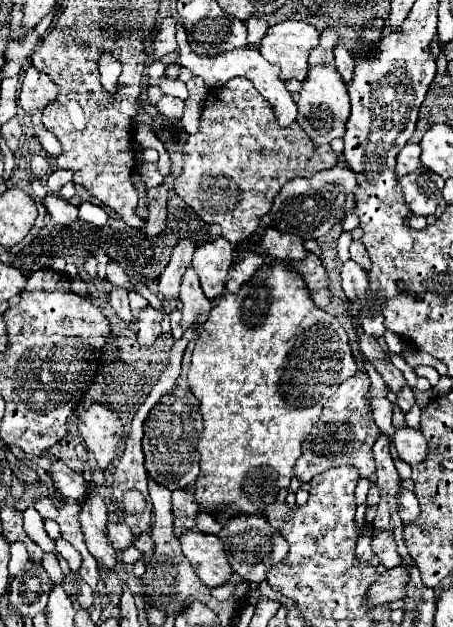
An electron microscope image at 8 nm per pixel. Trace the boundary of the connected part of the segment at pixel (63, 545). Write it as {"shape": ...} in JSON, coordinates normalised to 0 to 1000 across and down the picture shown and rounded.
{"shape":[[[124,860],[124,879],[150,895],[150,901],[155,901],[159,911],[172,911],[177,907],[181,888],[177,888],[177,882],[146,860]]]}

